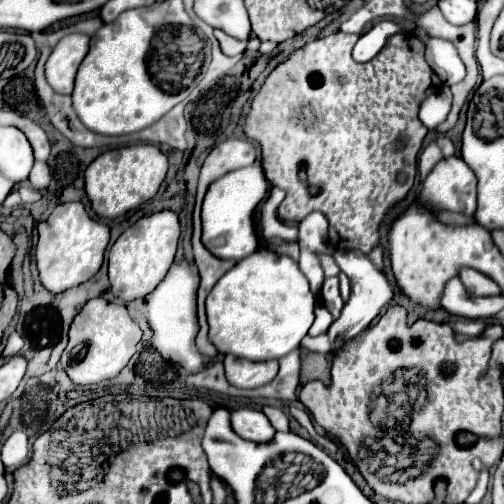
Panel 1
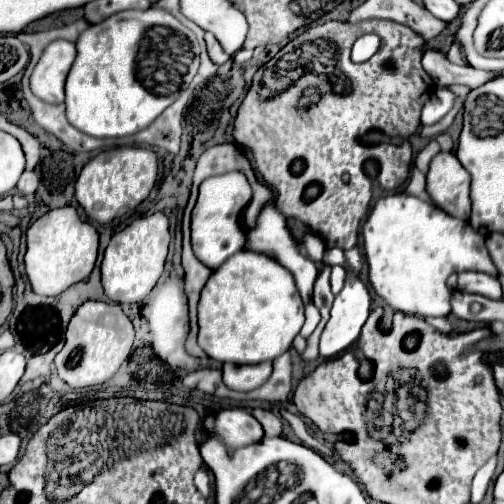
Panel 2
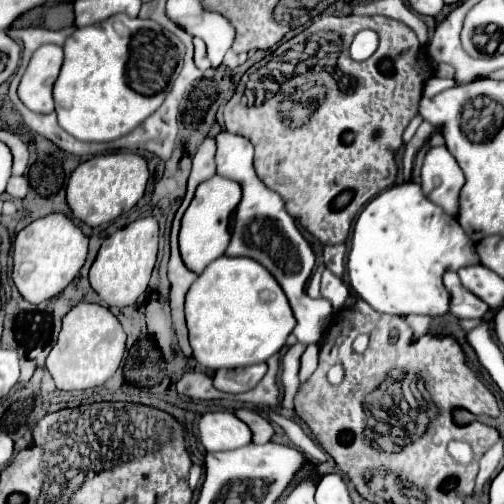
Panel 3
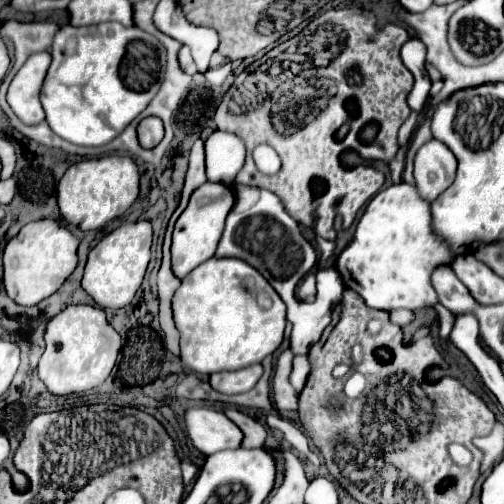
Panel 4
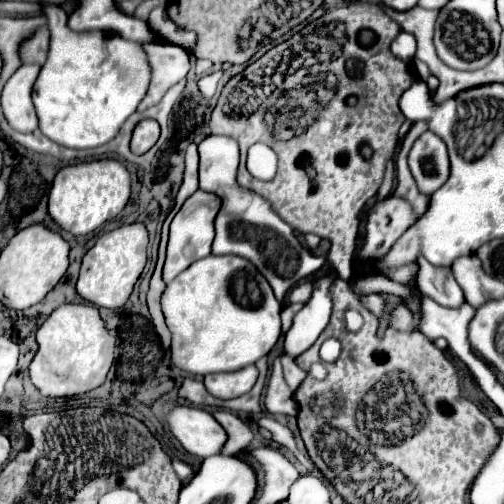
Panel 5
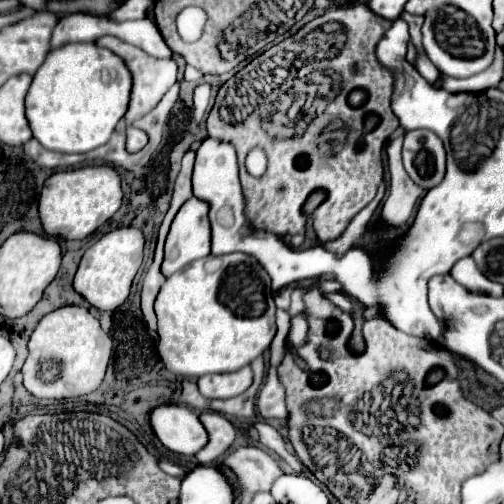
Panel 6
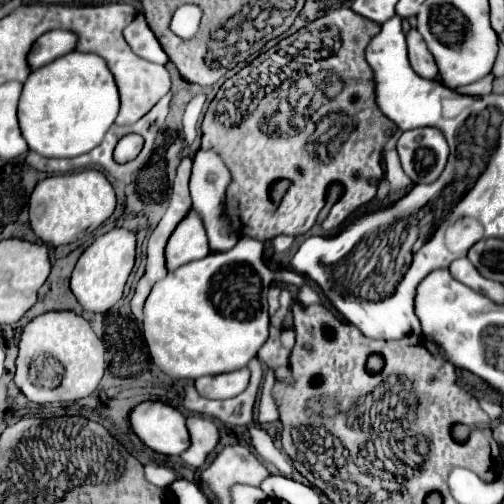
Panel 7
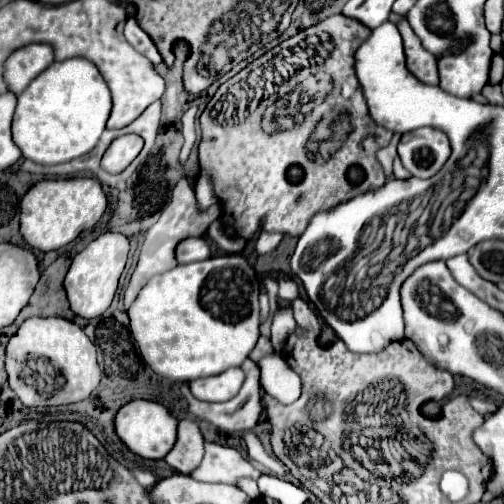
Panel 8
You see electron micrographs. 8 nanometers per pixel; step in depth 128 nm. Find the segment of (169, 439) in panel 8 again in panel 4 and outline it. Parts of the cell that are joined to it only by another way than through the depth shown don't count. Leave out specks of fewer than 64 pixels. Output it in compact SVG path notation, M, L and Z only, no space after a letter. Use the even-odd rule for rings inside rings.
M190 408L184 414L184 422L188 438L204 456L238 448L242 442L242 432L224 416L224 412L212 408Z

